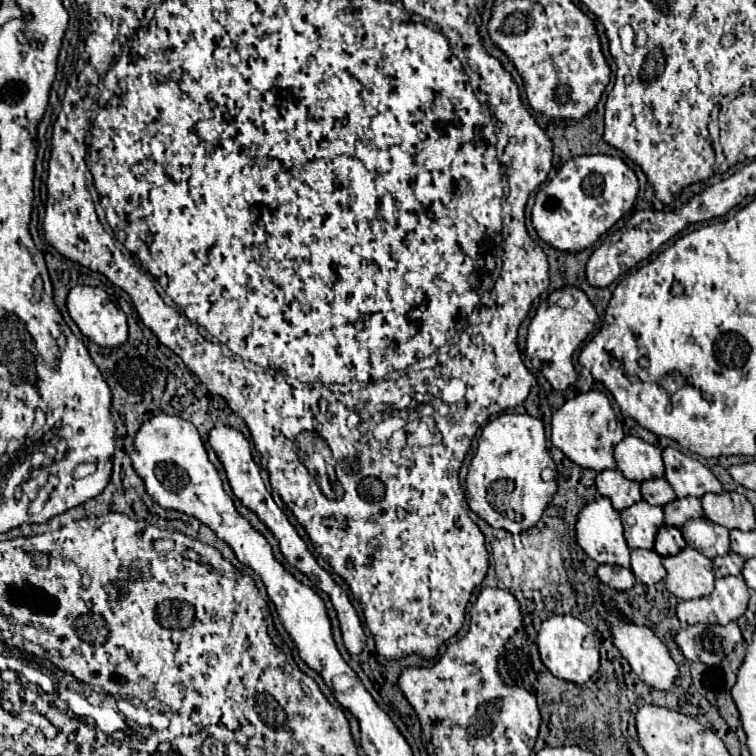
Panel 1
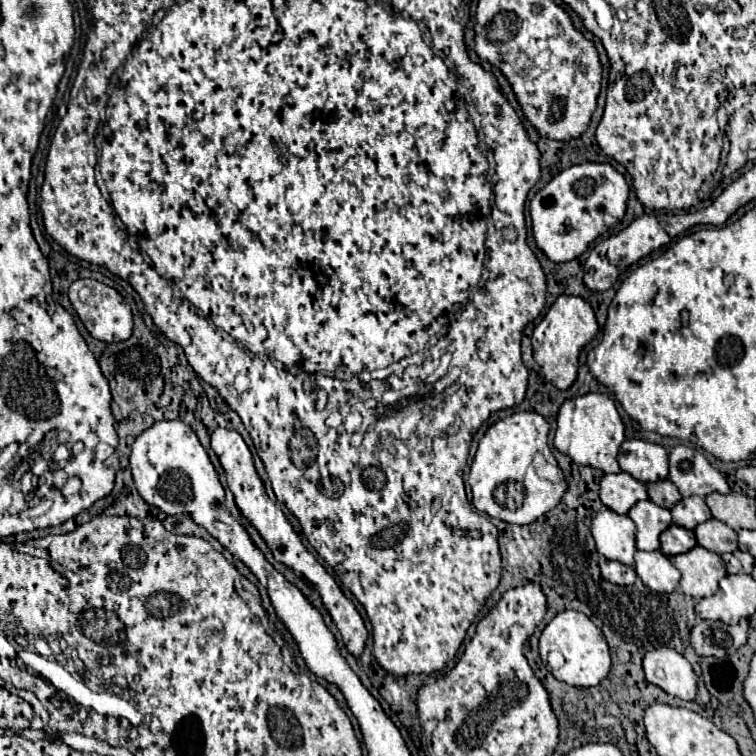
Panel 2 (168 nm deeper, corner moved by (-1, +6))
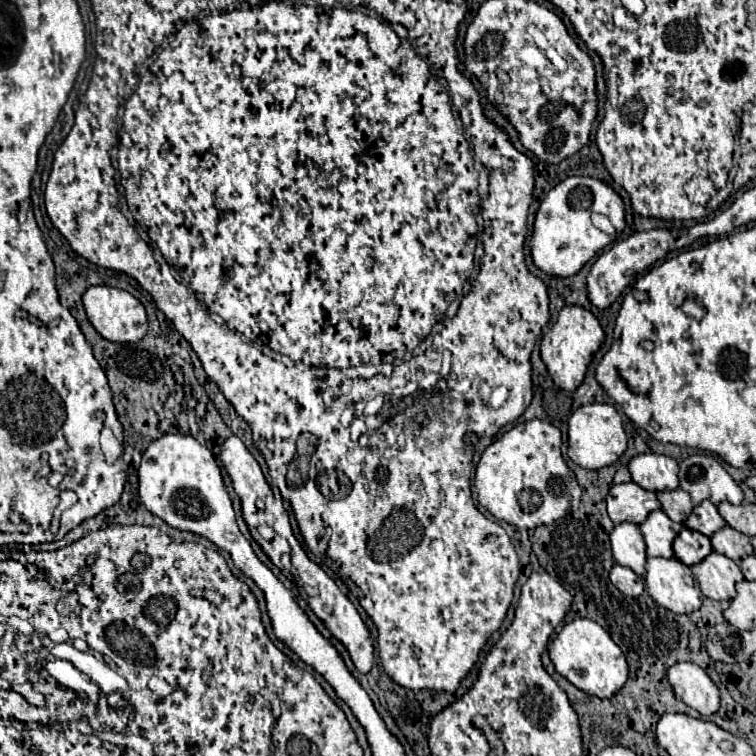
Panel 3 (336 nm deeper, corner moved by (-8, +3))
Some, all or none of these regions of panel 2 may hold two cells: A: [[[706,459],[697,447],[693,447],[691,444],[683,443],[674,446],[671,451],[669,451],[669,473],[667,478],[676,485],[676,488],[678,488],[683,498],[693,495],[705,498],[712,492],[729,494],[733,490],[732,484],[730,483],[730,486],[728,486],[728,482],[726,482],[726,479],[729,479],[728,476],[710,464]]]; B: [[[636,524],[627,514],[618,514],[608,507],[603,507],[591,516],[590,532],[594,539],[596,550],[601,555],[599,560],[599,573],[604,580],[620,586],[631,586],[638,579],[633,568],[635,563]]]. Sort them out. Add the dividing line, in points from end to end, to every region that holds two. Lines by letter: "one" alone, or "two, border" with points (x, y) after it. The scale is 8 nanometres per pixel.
A: one
B: two, border (601, 557), (605, 556), (608, 559), (614, 559), (632, 567)

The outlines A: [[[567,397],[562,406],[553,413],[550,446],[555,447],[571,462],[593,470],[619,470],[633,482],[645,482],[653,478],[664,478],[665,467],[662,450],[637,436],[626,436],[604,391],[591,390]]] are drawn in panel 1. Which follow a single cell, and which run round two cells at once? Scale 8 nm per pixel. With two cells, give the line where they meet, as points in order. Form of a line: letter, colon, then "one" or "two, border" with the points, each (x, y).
A: two, border (626, 436), (613, 449), (616, 468)

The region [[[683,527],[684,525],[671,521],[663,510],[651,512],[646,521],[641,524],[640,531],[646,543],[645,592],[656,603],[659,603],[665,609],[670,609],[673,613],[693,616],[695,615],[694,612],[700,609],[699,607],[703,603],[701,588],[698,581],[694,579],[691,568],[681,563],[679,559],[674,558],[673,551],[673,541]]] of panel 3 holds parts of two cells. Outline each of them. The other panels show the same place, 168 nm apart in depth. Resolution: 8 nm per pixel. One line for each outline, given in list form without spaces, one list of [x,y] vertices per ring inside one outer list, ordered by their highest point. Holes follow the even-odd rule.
[[[663,510],[651,512],[640,526],[646,543],[646,558],[674,558],[673,541],[683,527],[684,525],[671,521]]]
[[[646,558],[646,590],[656,603],[678,615],[695,615],[701,607],[702,594],[691,568],[679,559]]]

